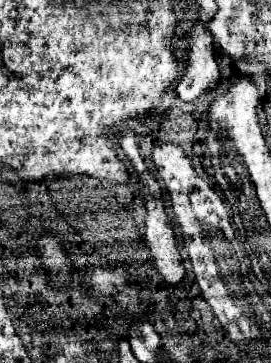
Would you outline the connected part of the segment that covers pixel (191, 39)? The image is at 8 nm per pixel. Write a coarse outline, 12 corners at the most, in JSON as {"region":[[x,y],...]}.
{"region":[[196,21],[188,37],[188,75],[174,91],[192,103],[216,87],[212,35]]}

